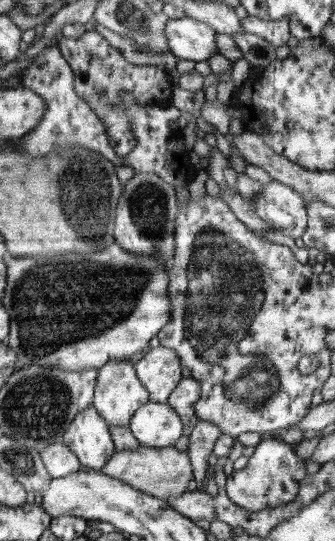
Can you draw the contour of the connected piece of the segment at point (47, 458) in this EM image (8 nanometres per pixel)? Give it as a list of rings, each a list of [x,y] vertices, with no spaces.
[[[61,441],[49,444],[40,455],[52,479],[78,472],[82,465],[79,458]]]

